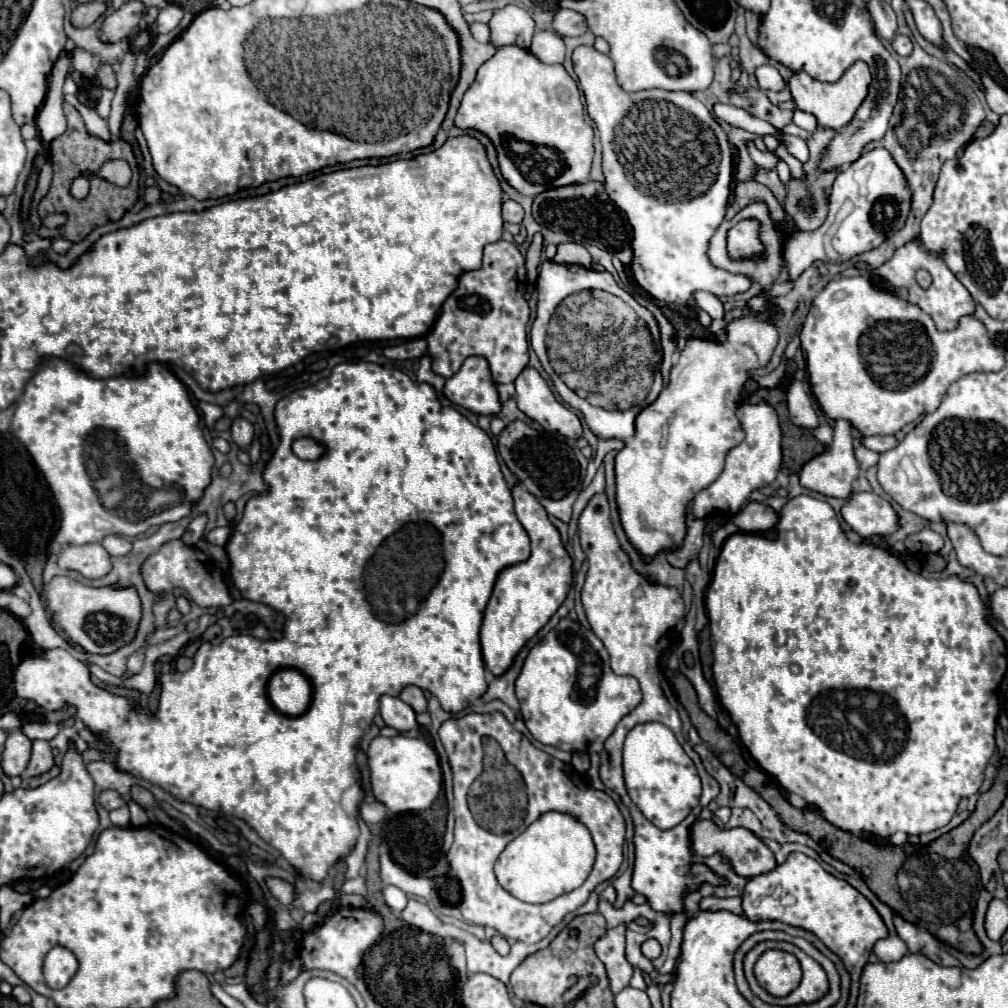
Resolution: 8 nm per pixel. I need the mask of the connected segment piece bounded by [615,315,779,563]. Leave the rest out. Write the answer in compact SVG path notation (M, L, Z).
M751 315L731 321L727 333L729 335L725 341L687 341L677 367L671 371L671 381L667 389L663 389L661 395L637 415L635 437L629 439L615 457L615 503L621 527L629 543L637 549L639 555L645 557L647 563L659 551L673 551L683 545L687 533L685 517L691 499L719 477L725 465L725 455L745 439L735 411L741 403L741 389L749 377L749 369L765 367L779 339L773 323Z

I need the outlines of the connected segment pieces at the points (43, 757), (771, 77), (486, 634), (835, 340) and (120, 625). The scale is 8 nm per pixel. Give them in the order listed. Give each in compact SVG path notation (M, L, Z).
M33 741L33 753L31 753L31 761L25 769L25 777L37 777L45 771L49 771L53 767L53 755L51 755L51 747L47 741Z
M763 65L757 69L757 79L759 79L759 87L761 89L771 89L771 91L781 91L785 89L785 81L781 79L779 71L771 65Z
M521 485L513 489L513 499L517 519L531 539L531 557L525 563L501 571L485 609L485 619L481 625L481 655L485 667L495 677L501 677L513 665L513 659L527 645L527 641L533 639L543 625L547 625L547 621L565 601L573 581L571 559L561 543L559 531L551 525L545 509Z
M841 277L829 281L813 299L799 339L807 355L811 391L823 413L833 421L849 421L861 435L895 435L923 413L935 411L949 385L957 379L969 373L1001 371L1005 367L1003 349L993 345L977 317L961 319L955 331L937 331L927 313L893 293L877 289L869 277Z
M53 577L47 587L47 607L53 617L59 621L67 637L77 643L81 649L89 653L113 653L135 637L139 619L141 619L141 603L135 591L129 589L93 589L73 581L69 577Z

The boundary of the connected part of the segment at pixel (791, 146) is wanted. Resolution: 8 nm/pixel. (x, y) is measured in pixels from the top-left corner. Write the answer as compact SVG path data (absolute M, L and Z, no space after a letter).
M779 129L779 137L781 137L781 145L785 147L785 141L787 141L787 151L789 155L793 157L801 157L801 161L807 161L809 157L809 151L807 151L807 145L801 137L793 137L793 135L787 135L785 131Z

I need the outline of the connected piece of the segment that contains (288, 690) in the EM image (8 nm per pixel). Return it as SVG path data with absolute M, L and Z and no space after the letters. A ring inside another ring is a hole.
M283 669L277 671L267 687L271 705L283 715L303 715L311 703L311 685L299 671Z

